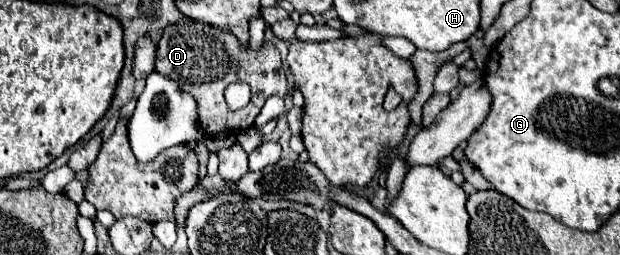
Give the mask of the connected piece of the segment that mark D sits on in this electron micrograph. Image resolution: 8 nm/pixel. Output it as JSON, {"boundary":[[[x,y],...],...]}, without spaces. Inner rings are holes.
{"boundary":[[[181,18],[179,22],[163,30],[163,38],[157,44],[155,70],[177,82],[181,90],[195,98],[201,128],[209,138],[221,132],[235,134],[251,128],[269,96],[277,94],[283,98],[287,94],[287,78],[277,48],[273,48],[271,44],[263,44],[261,52],[243,50],[233,34],[213,30],[211,26],[199,24],[189,18]],[[233,82],[245,82],[251,86],[251,102],[237,112],[229,110],[223,96],[225,88]]]}

